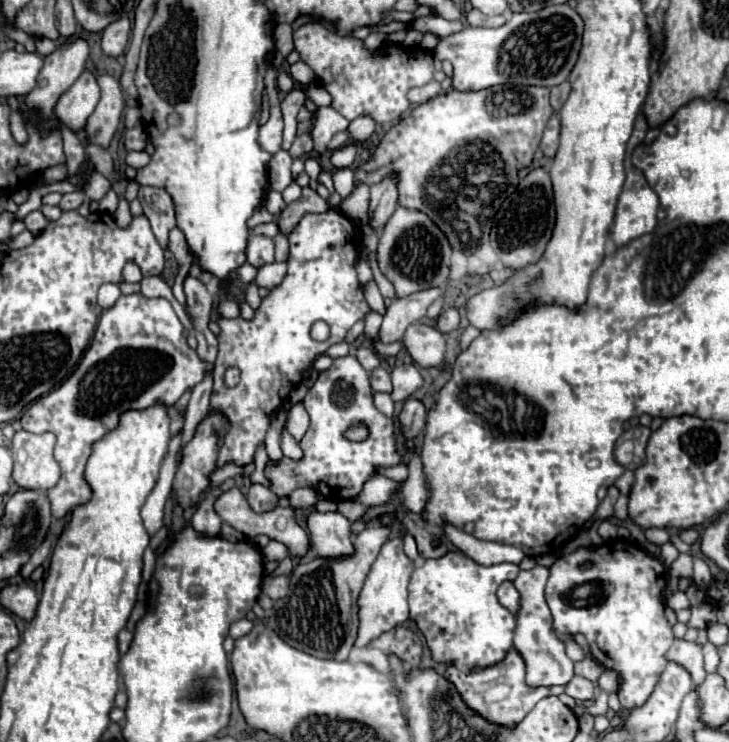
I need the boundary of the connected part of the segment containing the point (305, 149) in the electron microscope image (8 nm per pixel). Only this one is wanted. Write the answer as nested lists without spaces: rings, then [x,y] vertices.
[[[310,126],[304,134],[300,134],[300,136],[296,138],[296,142],[294,142],[292,148],[290,148],[290,154],[292,154],[294,158],[304,158],[304,156],[312,150],[312,146],[314,146],[314,140],[312,140],[312,126]]]

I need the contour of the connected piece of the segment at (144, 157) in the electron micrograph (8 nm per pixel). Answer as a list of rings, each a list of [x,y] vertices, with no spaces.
[[[130,152],[128,158],[126,158],[126,164],[132,166],[132,168],[144,168],[146,164],[150,162],[150,156],[146,152]]]

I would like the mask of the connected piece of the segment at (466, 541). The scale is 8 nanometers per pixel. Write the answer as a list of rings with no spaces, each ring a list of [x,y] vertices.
[[[446,526],[444,534],[460,552],[464,552],[468,558],[472,558],[474,562],[478,562],[482,566],[494,566],[494,564],[502,564],[502,562],[520,564],[524,558],[524,552],[520,548],[514,548],[508,544],[498,544],[498,542],[484,542],[454,526]]]

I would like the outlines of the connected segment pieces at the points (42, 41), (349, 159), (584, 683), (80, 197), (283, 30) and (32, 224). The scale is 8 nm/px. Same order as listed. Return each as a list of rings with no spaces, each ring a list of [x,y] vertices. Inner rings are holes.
[[[36,38],[35,45],[36,51],[42,56],[51,54],[57,48],[56,42],[48,38]]]
[[[352,142],[334,151],[331,163],[336,169],[349,167],[355,160],[355,151],[358,144]]]
[[[574,676],[568,684],[566,684],[566,694],[576,698],[578,702],[584,700],[592,700],[594,698],[594,684],[582,676]]]
[[[72,192],[72,194],[64,194],[64,198],[62,198],[62,202],[60,202],[60,208],[64,210],[64,212],[69,210],[78,210],[80,208],[80,204],[86,200],[86,196],[84,196],[84,192]]]
[[[278,23],[274,30],[275,47],[280,47],[280,50],[290,54],[294,49],[293,44],[293,29],[290,24]]]
[[[36,210],[36,212],[30,212],[30,214],[24,218],[24,224],[26,224],[26,230],[30,230],[34,236],[38,236],[38,234],[46,228],[48,220],[44,218],[44,214],[42,214],[40,210]]]

